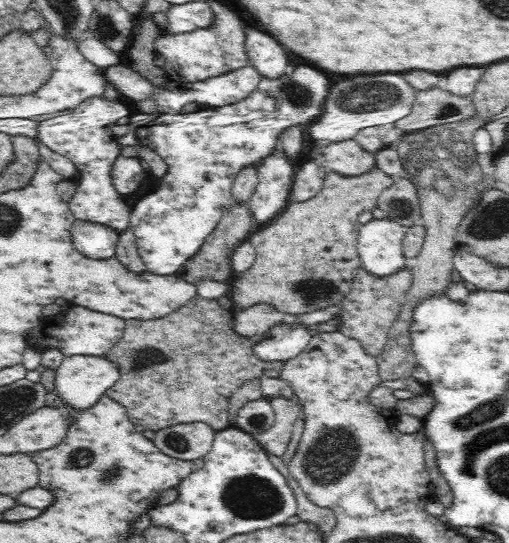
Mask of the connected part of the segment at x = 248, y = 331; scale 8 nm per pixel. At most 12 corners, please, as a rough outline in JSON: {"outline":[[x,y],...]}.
{"outline":[[259,304],[234,310],[234,330],[261,336],[284,322],[285,313]]}

